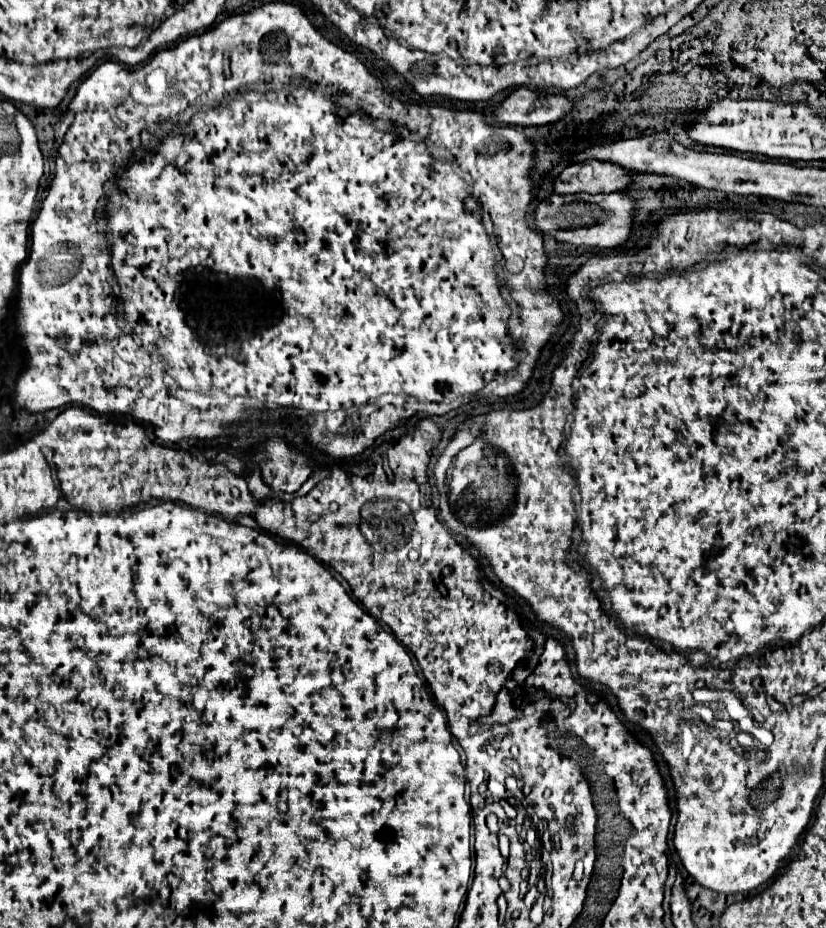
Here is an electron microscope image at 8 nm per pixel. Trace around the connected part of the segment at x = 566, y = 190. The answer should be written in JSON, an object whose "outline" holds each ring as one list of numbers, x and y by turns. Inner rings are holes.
{"outline":[[585,160,567,166,561,176,555,180,553,190,555,194,601,194,601,192,617,192,629,184,629,172,623,168,599,162,599,160]]}

